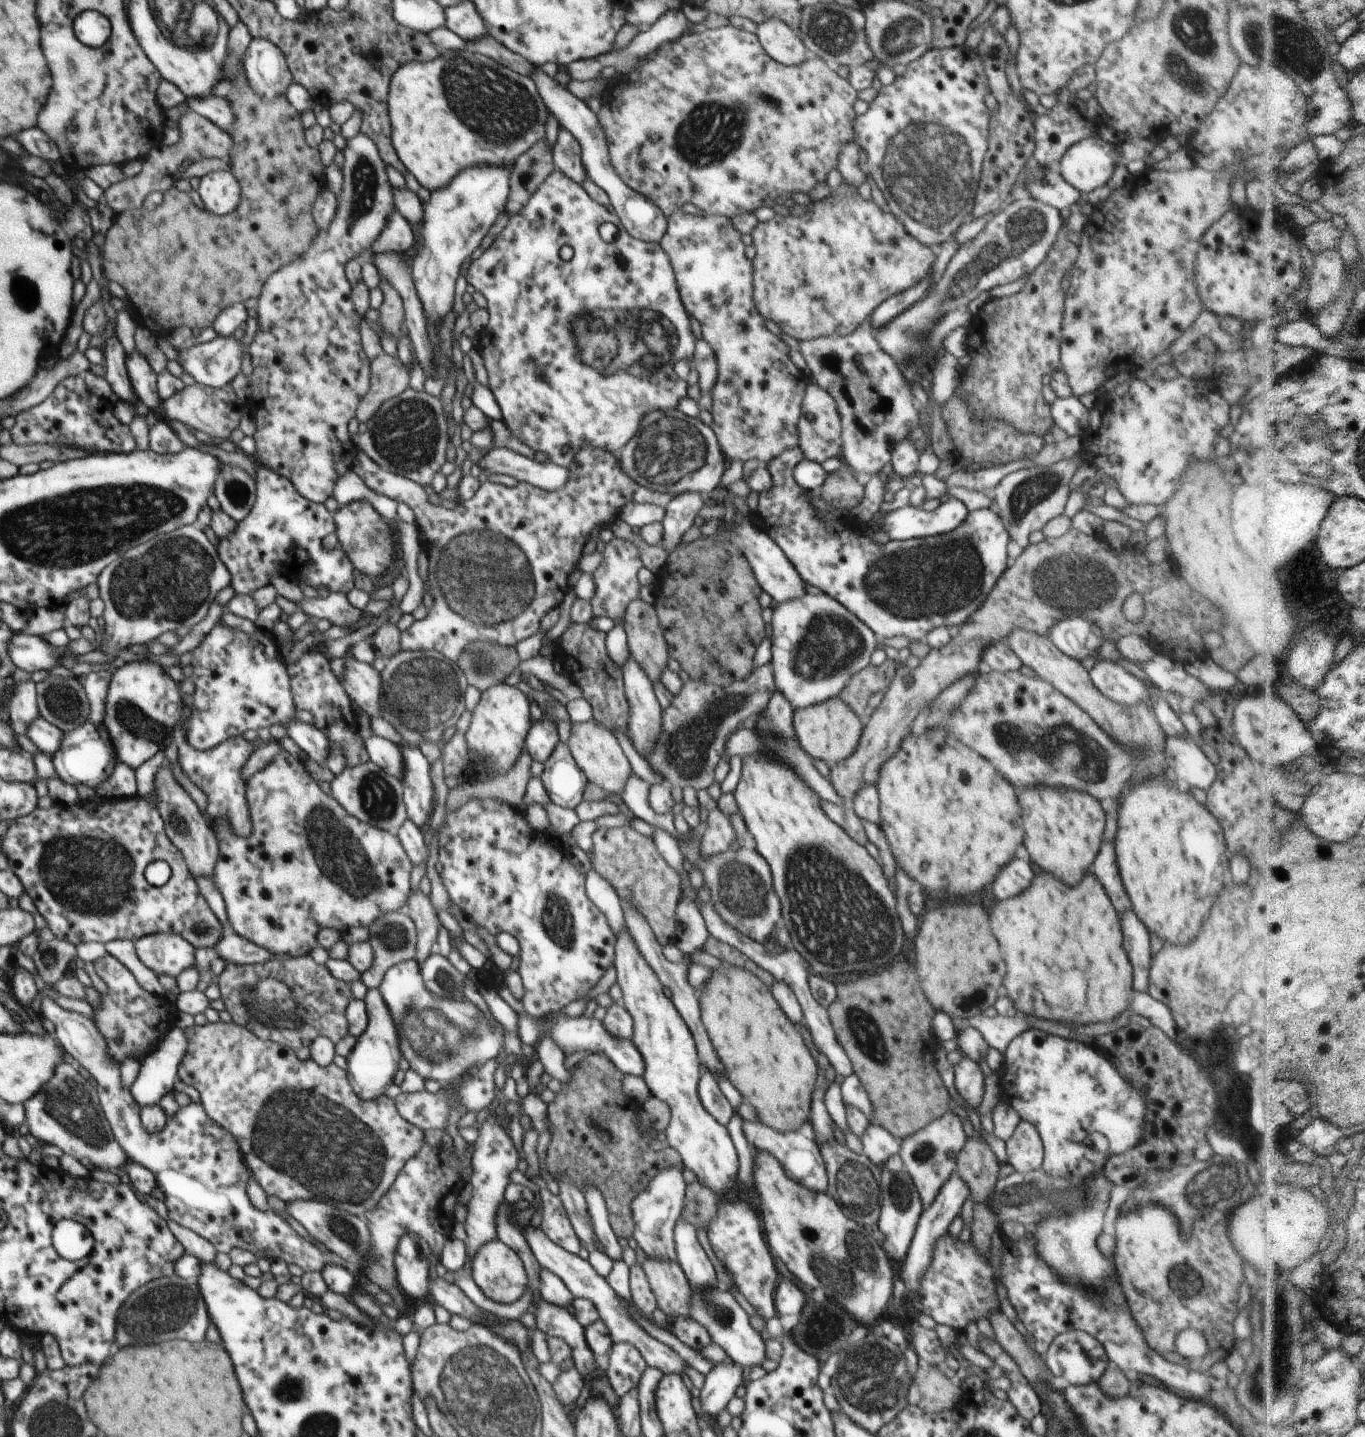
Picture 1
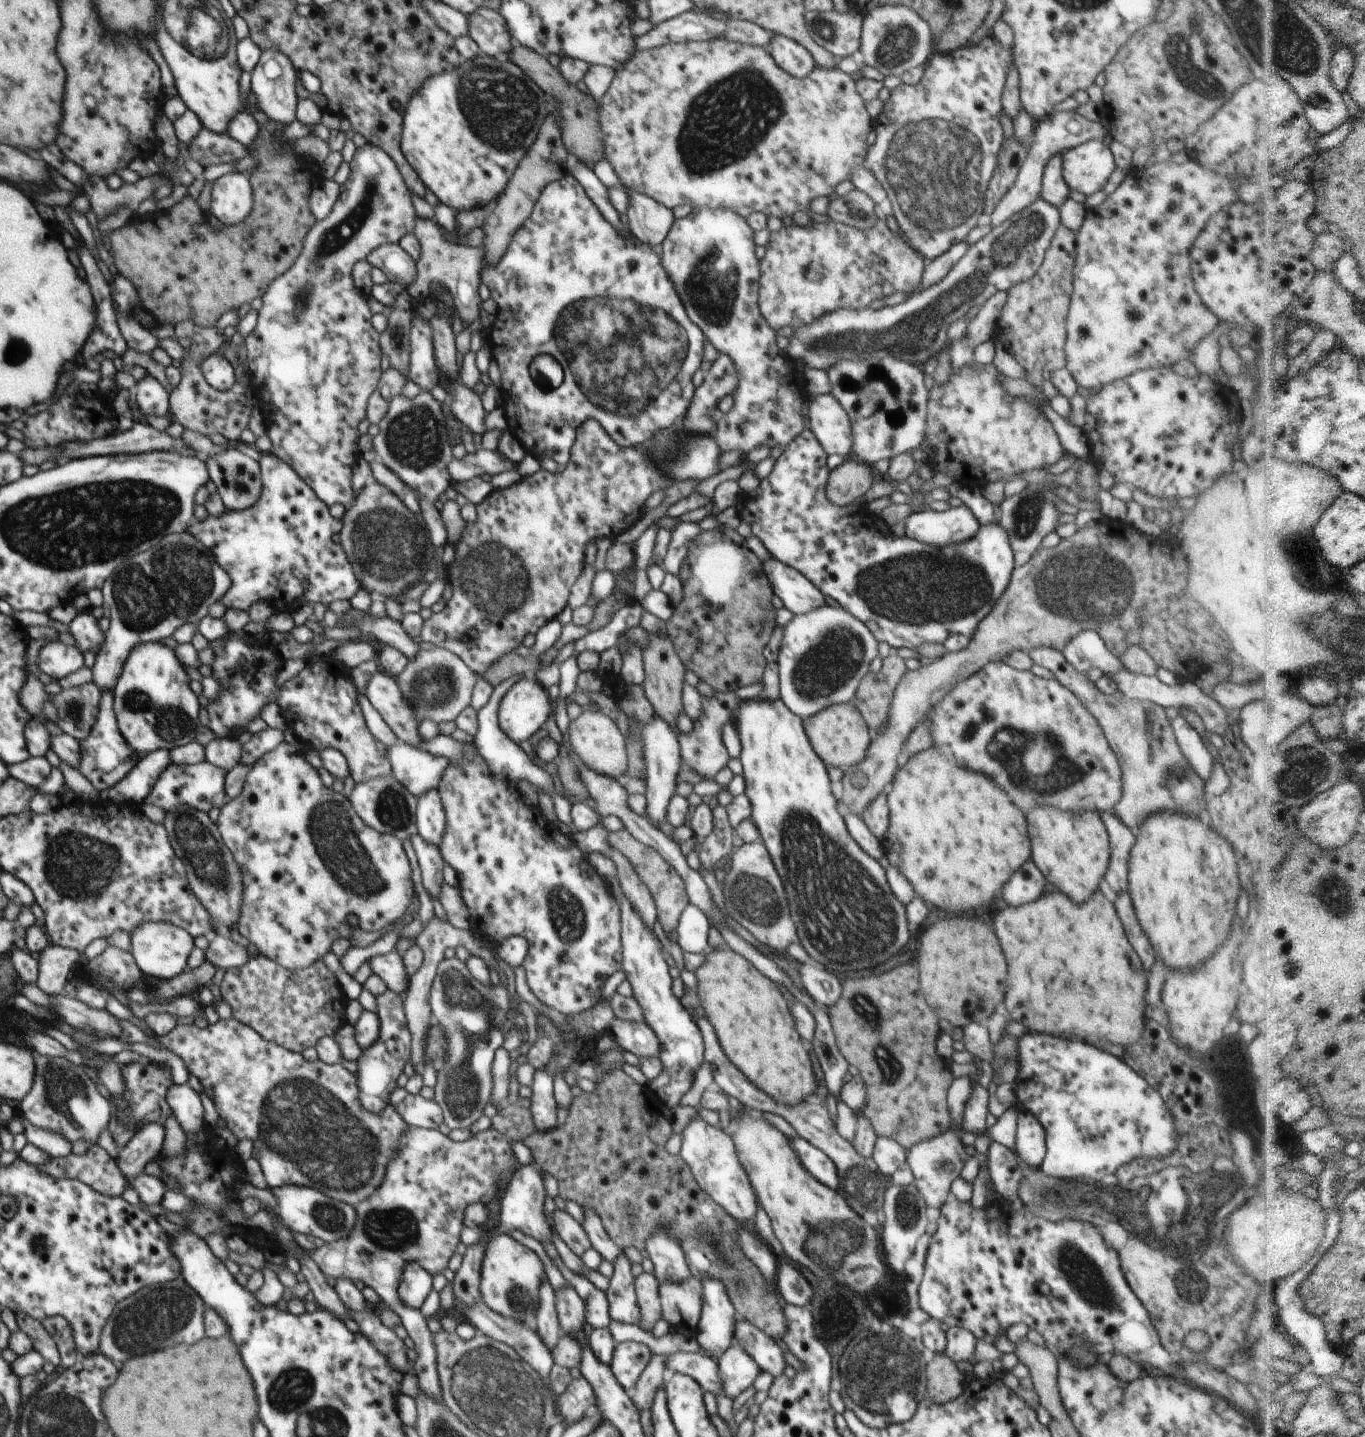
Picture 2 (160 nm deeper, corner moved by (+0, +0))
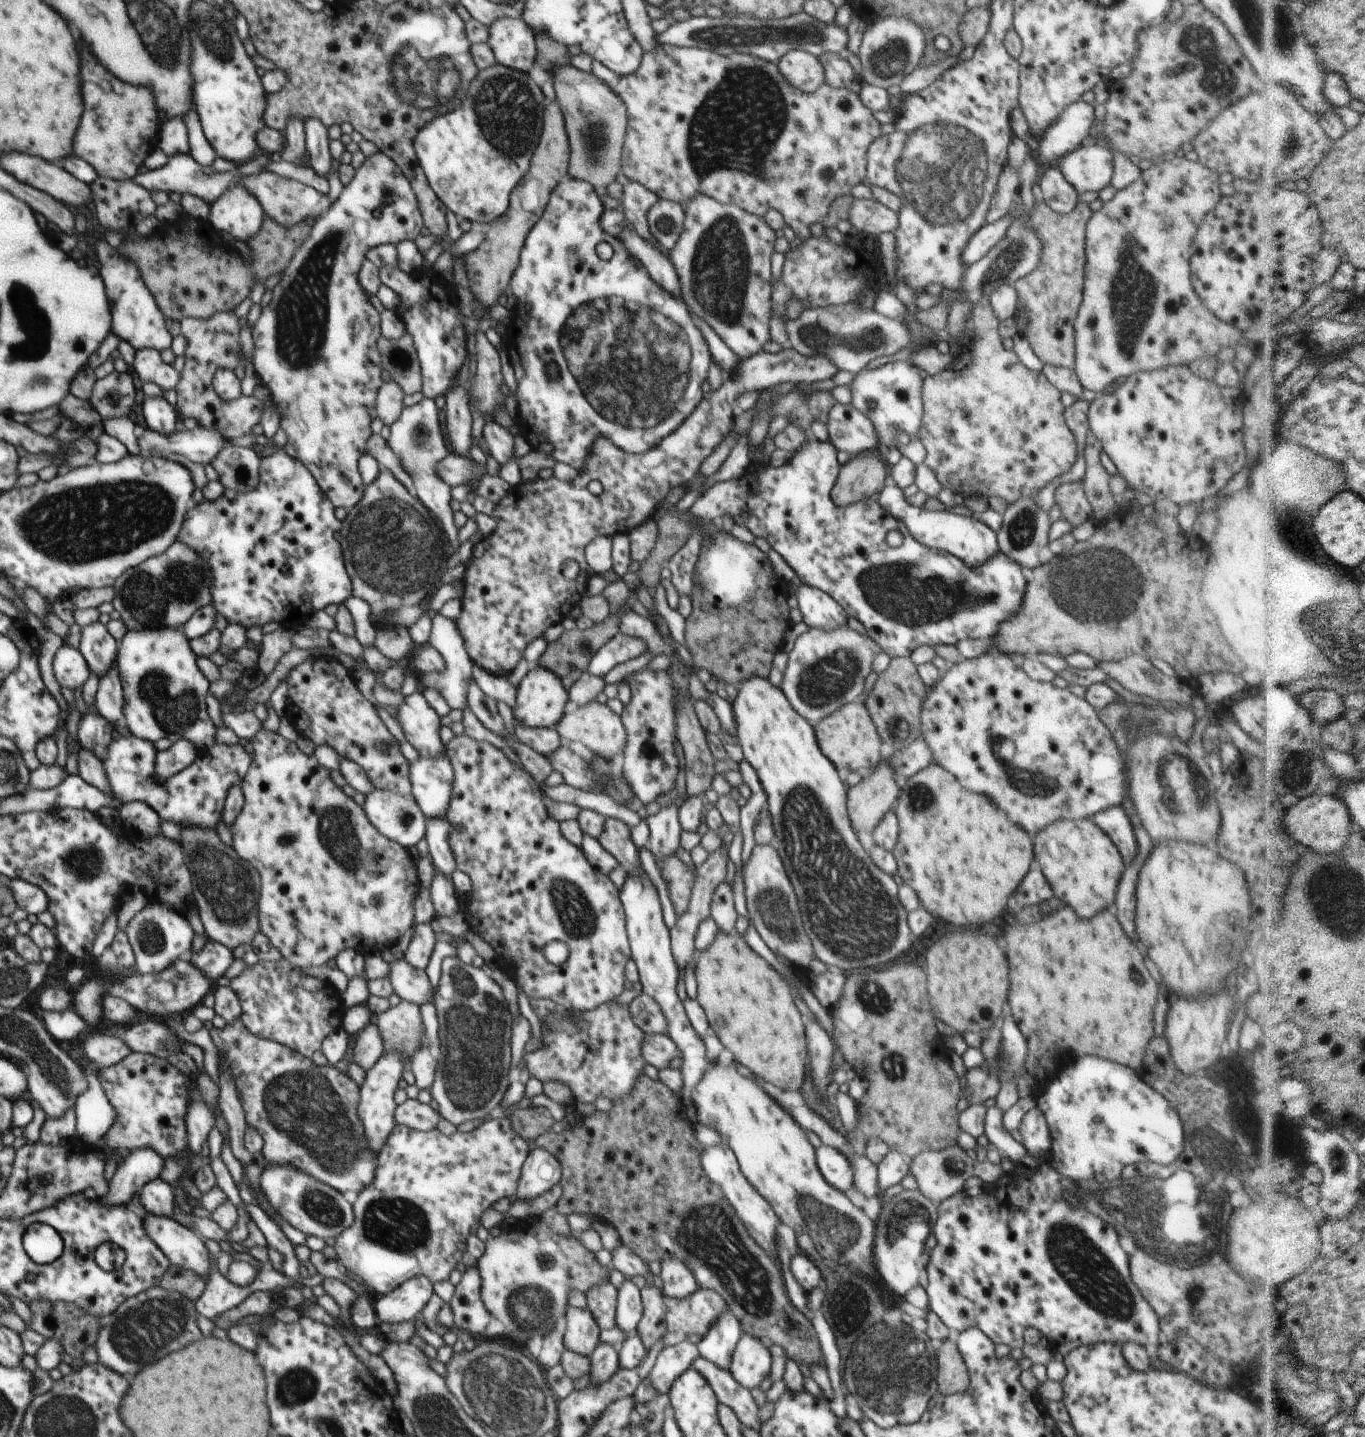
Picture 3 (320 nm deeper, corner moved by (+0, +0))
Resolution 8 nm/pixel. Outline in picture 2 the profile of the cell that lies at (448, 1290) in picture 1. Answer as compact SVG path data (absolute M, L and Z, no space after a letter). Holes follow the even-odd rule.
M482 1300L476 1302L476 1304L468 1309L463 1309L462 1314L466 1315L466 1318L470 1320L469 1323L474 1325L480 1333L511 1346L527 1364L528 1369L536 1371L543 1378L547 1388L550 1388L548 1384L549 1372L551 1366L555 1363L552 1353L541 1341L539 1334L532 1331L527 1323L502 1316L501 1314L490 1310Z

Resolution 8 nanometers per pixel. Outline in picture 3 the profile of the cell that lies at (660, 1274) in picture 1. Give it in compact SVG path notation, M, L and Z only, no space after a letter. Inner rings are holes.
M699 1288L685 1299L673 1299L663 1297L666 1306L666 1326L662 1340L665 1347L671 1347L681 1342L698 1344L702 1342L704 1335L711 1329L711 1326L718 1320L721 1313L726 1313L729 1306L726 1301L715 1290Z

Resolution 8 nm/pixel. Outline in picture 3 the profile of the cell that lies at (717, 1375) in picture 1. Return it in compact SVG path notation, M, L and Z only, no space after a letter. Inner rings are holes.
M742 1332L730 1365L734 1380L749 1391L769 1376L770 1351L767 1343L750 1333Z

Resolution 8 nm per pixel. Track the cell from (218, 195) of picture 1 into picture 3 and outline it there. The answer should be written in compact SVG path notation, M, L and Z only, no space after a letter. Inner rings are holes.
M239 185L210 205L207 220L219 232L228 232L236 241L246 243L263 228L265 212L259 200Z

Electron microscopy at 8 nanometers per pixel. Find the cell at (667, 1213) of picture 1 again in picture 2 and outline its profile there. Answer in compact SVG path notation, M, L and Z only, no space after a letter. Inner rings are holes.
M664 1226L646 1241L645 1250L654 1264L653 1275L658 1282L679 1283L691 1276L682 1242L672 1237Z

